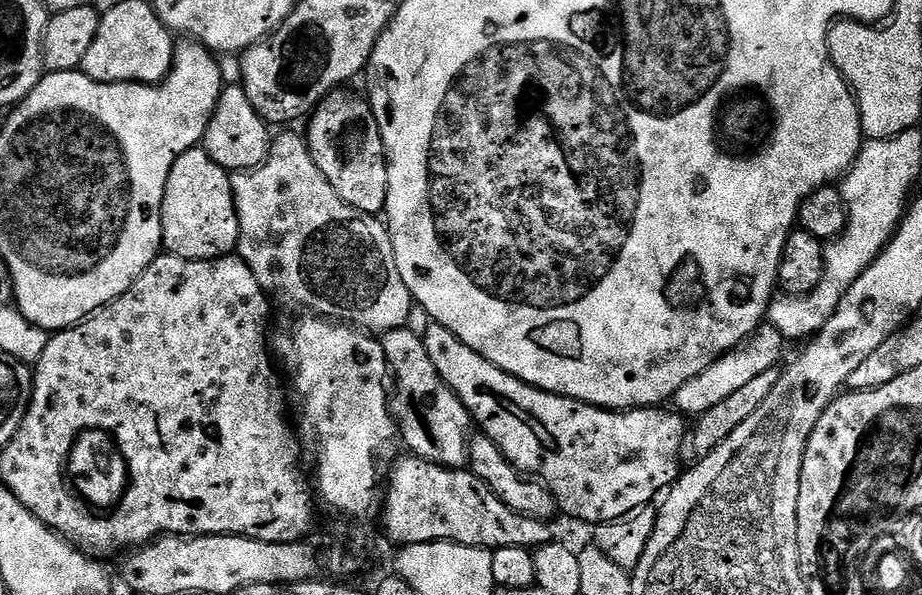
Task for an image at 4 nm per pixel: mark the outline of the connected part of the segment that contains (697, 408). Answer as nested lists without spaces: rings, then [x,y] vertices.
[[[760,326],[739,347],[733,348],[719,356],[713,364],[702,374],[690,378],[686,386],[682,386],[676,392],[674,404],[681,413],[699,414],[718,406],[722,398],[730,398],[730,394],[736,393],[740,387],[746,386],[753,378],[758,378],[762,373],[771,371],[777,367],[776,362],[780,358],[780,351],[786,347],[786,341],[778,330],[771,326]]]

